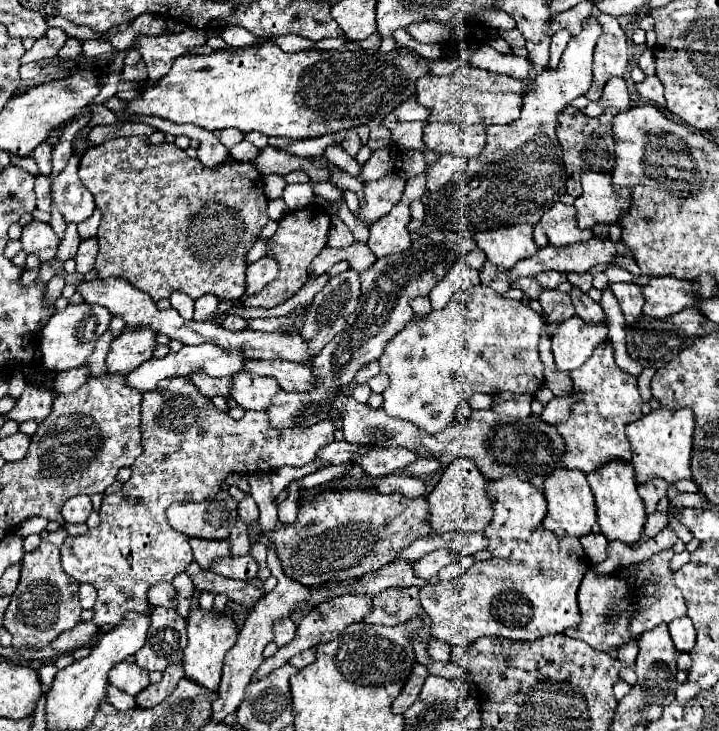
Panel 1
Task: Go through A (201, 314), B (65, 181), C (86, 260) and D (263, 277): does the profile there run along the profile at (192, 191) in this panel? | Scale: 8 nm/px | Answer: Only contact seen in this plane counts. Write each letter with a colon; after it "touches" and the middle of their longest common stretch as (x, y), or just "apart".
A: touches (210, 294)
B: touches (84, 184)
C: touches (96, 253)
D: touches (245, 280)

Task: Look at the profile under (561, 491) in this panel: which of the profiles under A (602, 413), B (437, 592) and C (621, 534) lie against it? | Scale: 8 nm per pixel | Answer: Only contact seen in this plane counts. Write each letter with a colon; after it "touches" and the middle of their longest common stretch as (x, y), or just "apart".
A: touches (575, 468)
B: touches (556, 535)
C: touches (593, 496)

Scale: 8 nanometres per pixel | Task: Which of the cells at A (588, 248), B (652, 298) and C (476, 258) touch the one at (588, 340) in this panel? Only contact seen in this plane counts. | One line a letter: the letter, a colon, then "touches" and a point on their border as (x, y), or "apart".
A: apart
B: apart
C: apart

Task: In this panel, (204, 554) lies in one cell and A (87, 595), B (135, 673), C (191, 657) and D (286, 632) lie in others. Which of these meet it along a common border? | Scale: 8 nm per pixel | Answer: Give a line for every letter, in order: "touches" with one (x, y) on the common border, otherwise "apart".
A: apart
B: apart
C: apart
D: apart

